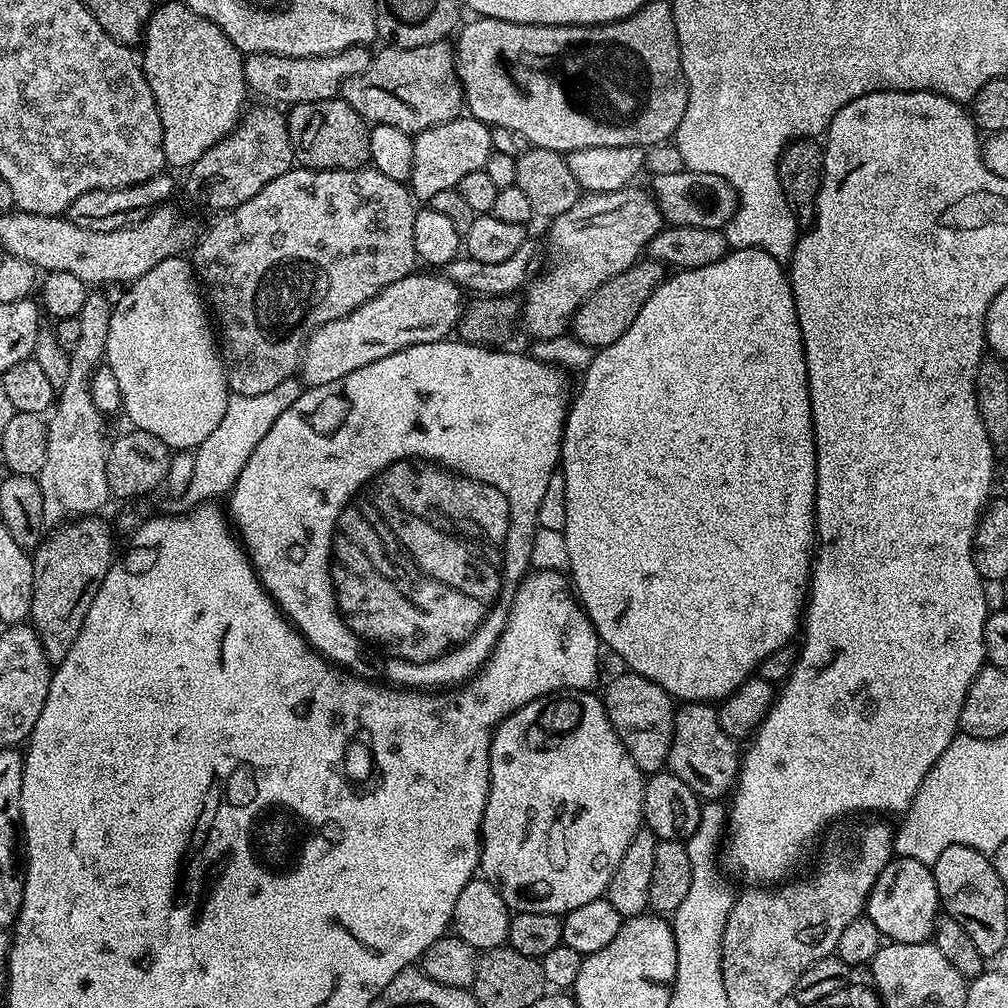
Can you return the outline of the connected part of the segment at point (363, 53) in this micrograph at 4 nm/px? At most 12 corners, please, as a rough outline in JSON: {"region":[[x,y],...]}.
{"region":[[332,56],[244,57],[249,89],[280,106],[333,99],[372,61]]}

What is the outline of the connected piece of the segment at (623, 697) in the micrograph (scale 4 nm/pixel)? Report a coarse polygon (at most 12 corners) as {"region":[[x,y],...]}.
{"region":[[627,670],[604,709],[640,771],[668,763],[673,697]]}

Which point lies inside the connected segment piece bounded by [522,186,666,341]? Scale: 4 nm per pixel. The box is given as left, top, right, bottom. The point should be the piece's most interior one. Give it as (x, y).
(602, 235)

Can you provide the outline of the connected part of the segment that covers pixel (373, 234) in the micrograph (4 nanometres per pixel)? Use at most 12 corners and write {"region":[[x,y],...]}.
{"region":[[294,166],[191,249],[228,386],[417,271],[417,205]]}

